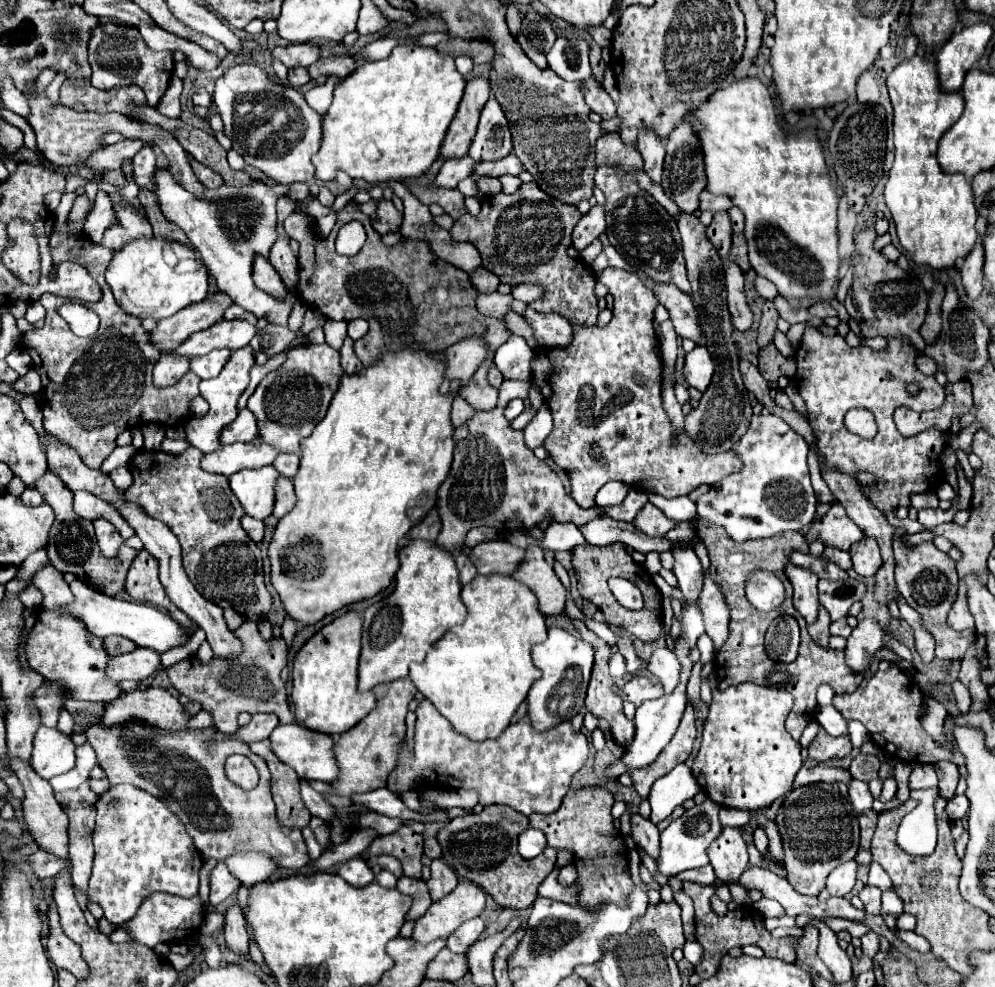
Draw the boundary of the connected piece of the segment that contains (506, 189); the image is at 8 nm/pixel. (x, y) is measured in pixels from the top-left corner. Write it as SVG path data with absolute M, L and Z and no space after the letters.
M504 175L499 179L503 186L503 193L507 195L516 192L522 185L522 181L518 178L518 176Z

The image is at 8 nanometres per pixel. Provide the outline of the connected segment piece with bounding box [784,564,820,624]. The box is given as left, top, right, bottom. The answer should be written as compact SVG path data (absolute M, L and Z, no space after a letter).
M786 564L784 574L794 588L794 608L806 618L808 624L814 622L818 614L818 604L820 604L818 592L816 592L818 576L796 564Z

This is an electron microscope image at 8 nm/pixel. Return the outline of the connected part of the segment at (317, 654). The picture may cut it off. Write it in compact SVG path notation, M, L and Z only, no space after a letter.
M348 610L334 618L330 624L322 626L296 654L292 666L292 702L296 704L296 720L324 734L342 734L360 722L372 708L376 708L374 692L358 690L358 658L362 650L362 616Z

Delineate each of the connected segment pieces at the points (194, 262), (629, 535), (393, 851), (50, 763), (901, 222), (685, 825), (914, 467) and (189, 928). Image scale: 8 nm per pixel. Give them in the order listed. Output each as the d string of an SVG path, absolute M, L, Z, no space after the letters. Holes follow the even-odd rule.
M164 238L134 240L122 250L116 250L106 272L106 282L118 306L140 320L168 318L188 304L204 300L208 294L208 270L196 258L194 248Z
M608 516L592 520L586 526L582 526L580 530L592 546L608 546L608 544L622 542L630 550L636 550L642 554L648 554L654 550L666 552L666 550L672 550L674 546L680 546L674 540L668 540L664 536L648 536L648 534L640 532L634 524L612 520Z
M402 826L394 834L386 834L386 836L376 838L370 844L370 848L364 852L364 856L372 858L372 856L380 856L380 854L390 854L402 862L404 876L420 878L422 844L424 844L424 838L420 834L416 834L408 826Z
M40 726L34 736L34 750L30 764L44 780L74 770L76 760L72 738L62 734L58 728Z
M916 54L912 58L902 60L886 80L890 100L894 106L894 144L896 144L896 160L888 174L888 182L884 188L884 200L888 210L892 212L892 220L896 224L896 234L902 248L918 262L928 264L932 268L946 268L952 266L958 258L966 256L972 246L976 244L976 208L974 208L974 194L970 178L964 174L948 174L942 170L936 158L938 140L940 136L958 120L964 110L964 98L960 92L944 92L940 88L938 72L936 72L936 58L932 54Z
M706 798L700 806L694 806L690 810L686 810L680 818L674 818L668 828L664 828L660 832L660 854L656 858L656 866L658 866L658 874L662 876L676 876L678 872L690 870L690 868L700 868L708 864L708 856L706 856L706 848L710 846L710 842L716 840L716 836L720 834L722 826L718 822L718 810L720 806Z
M812 324L806 326L800 348L796 352L796 366L798 366L796 386L798 386L798 392L804 398L806 408L810 412L808 422L810 422L812 430L816 432L818 448L824 454L826 464L840 468L840 472L848 472L848 474L854 474L856 470L874 472L878 478L878 486L876 486L876 490L864 488L864 492L870 498L870 502L882 512L894 510L898 506L910 506L910 494L932 490L938 482L940 454L946 448L946 442L942 440L942 432L938 428L932 428L928 432L920 432L920 434L928 434L928 438L920 438L920 434L916 434L912 438L904 438L892 420L892 412L896 406L904 404L904 406L912 408L912 404L918 404L918 410L934 410L944 402L944 388L934 380L934 376L924 376L916 368L914 358L916 358L916 350L904 338L890 338L888 348L884 352L876 352L868 346L850 348L842 336L838 336L838 334L836 336L824 336ZM908 384L916 384L920 388L918 394L910 394ZM852 408L866 408L874 414L874 418L878 422L878 434L872 440L864 440L864 438L846 430L844 414Z
M152 892L152 896L148 896L144 900L144 904L136 912L136 916L130 922L122 924L120 928L124 928L132 936L132 942L144 944L150 948L154 948L160 942L184 944L184 942L196 942L196 938L200 934L200 924L204 922L204 914L206 914L204 902L198 894L186 900L182 896L172 896L168 892Z

